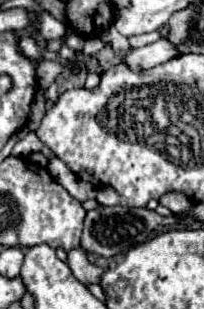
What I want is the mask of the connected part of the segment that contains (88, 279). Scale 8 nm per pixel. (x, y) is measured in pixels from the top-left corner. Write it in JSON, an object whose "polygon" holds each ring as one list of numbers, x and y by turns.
{"polygon":[[73,249,69,253,69,267,73,271,73,275,83,283,83,285,93,285,93,283,99,283,101,275,103,275,103,269,89,263,87,261,87,253,83,249]]}

